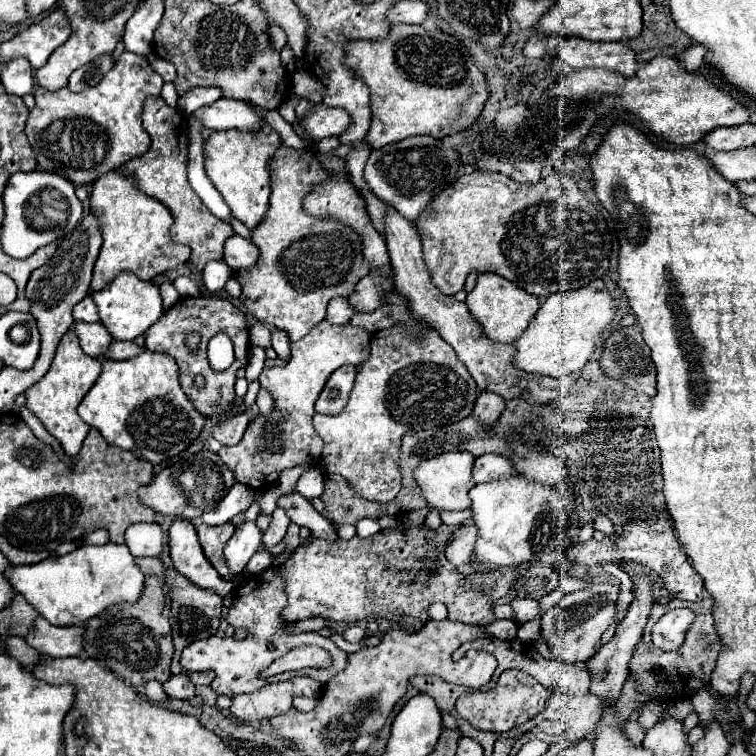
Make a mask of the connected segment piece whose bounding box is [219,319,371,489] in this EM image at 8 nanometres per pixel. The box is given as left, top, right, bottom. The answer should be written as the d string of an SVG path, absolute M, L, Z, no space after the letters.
M327 319L321 321L305 339L291 343L291 359L283 367L263 369L259 383L269 389L275 399L275 411L271 415L255 417L241 443L225 447L219 451L219 457L235 473L235 479L253 489L271 487L277 483L283 469L309 463L321 457L323 441L313 429L313 403L317 401L321 389L325 387L329 375L343 365L361 365L369 359L369 341L371 333L363 327L333 325Z

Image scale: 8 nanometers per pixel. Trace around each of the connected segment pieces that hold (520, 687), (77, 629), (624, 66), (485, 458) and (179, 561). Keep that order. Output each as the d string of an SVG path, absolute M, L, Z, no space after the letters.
M515 669L503 671L497 679L497 685L489 691L481 691L477 695L477 691L469 691L465 695L461 695L455 703L457 713L467 719L473 727L483 729L483 731L493 731L493 733L505 733L525 721L529 721L531 717L535 717L547 703L551 691L545 689L541 683L527 676L523 672Z
M39 617L33 631L25 637L25 641L33 649L49 657L73 657L83 651L83 633L83 625L57 627L51 625L47 619Z
M569 37L561 43L559 57L573 69L605 67L625 77L633 77L639 69L635 51L621 41L603 43L603 41L587 41L581 37Z
M485 453L475 459L473 465L473 481L483 483L489 479L499 479L513 473L513 465L507 457L497 455L497 453Z
M175 519L169 527L169 547L175 569L191 583L205 591L213 591L221 597L233 597L235 583L223 579L205 557L197 531L191 521Z

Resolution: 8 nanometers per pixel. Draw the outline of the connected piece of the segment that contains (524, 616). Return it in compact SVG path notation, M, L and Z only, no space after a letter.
M517 597L515 601L511 601L511 607L513 607L513 611L515 611L515 621L521 623L521 625L541 615L539 603L533 601L533 599L519 599L519 597Z

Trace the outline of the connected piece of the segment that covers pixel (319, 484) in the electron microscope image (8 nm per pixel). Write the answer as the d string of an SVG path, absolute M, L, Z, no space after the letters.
M319 469L313 471L305 471L305 475L301 475L297 487L295 487L301 495L305 495L307 499L317 499L323 495L325 491L325 477Z

